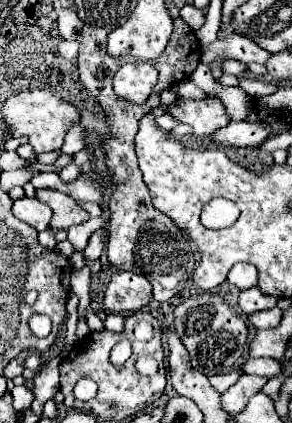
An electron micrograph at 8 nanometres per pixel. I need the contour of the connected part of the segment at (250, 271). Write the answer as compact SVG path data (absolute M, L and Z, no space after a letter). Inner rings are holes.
M237 263L231 271L227 281L239 289L251 289L257 285L259 275L257 275L257 267L251 263Z

